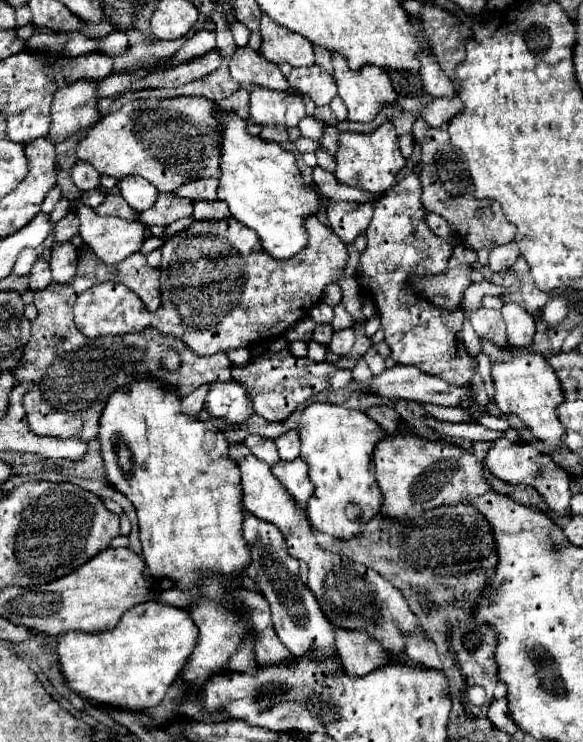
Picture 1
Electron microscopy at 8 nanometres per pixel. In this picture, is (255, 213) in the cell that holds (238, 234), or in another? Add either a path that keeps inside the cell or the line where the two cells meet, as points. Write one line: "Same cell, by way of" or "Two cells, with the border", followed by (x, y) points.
Two cells, with the border (231, 217), (236, 218), (238, 222), (245, 224), (248, 228), (255, 230), (256, 234), (260, 237), (264, 250), (268, 254), (279, 259), (290, 258)

